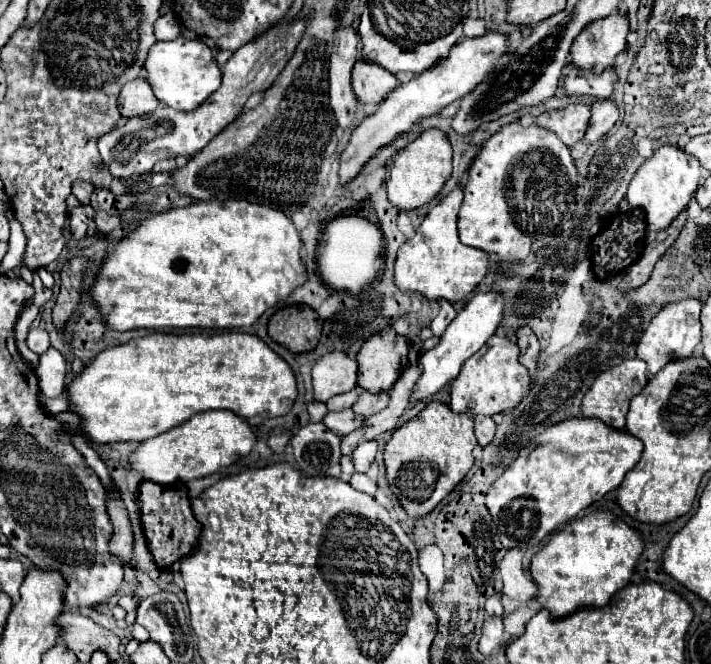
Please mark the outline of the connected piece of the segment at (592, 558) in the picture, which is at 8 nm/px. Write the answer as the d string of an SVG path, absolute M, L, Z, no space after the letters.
M597 509L567 523L531 561L531 575L539 585L537 599L541 607L549 609L553 617L565 617L579 607L607 605L609 599L629 583L643 549L643 535L613 511Z

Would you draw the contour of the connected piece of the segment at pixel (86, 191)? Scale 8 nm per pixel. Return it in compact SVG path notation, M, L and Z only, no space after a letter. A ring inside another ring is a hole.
M75 181L73 183L73 195L81 201L81 205L89 205L89 197L95 191L95 187L87 181Z

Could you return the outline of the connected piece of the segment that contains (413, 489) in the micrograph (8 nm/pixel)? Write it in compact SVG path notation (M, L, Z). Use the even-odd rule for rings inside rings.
M431 401L411 421L393 431L385 445L385 467L391 491L411 517L427 515L455 485L467 475L473 465L473 447L477 445L473 433L473 419L465 413L453 413L449 405ZM425 479L435 481L425 481Z

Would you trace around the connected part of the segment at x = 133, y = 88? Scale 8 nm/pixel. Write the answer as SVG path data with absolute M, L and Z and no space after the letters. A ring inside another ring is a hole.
M137 77L135 81L125 83L119 95L119 111L123 117L137 117L147 115L157 109L159 101L153 95L153 89L149 87L149 81L143 77Z

